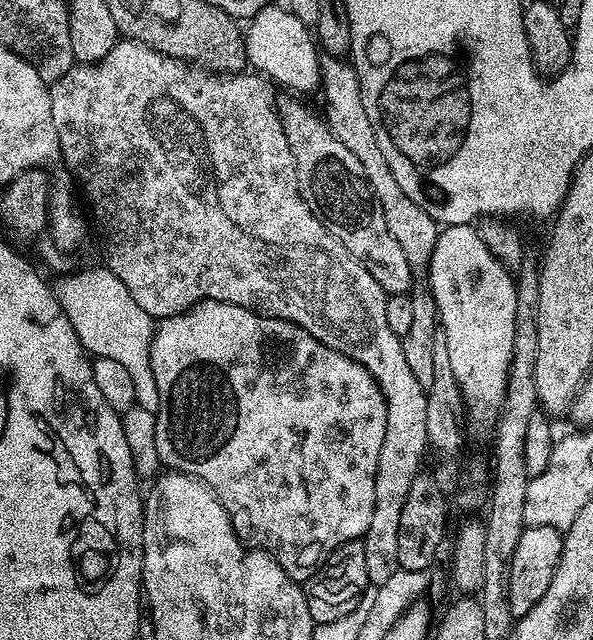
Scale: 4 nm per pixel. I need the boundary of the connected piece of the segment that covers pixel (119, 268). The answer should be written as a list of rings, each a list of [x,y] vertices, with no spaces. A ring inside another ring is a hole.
[[[119,40],[99,62],[72,66],[69,72],[65,72],[65,76],[61,76],[61,80],[57,80],[50,87],[51,115],[53,128],[57,128],[62,165],[67,165],[75,173],[75,178],[79,181],[88,204],[91,205],[91,214],[103,233],[103,254],[107,257],[105,266],[125,284],[130,296],[137,300],[138,307],[143,308],[152,320],[184,314],[196,302],[228,302],[266,314],[269,318],[284,318],[287,322],[297,324],[321,344],[342,354],[348,354],[353,361],[371,373],[373,380],[381,388],[387,411],[385,440],[381,444],[381,456],[377,460],[373,520],[369,520],[369,528],[363,533],[361,541],[365,548],[365,572],[368,583],[379,587],[400,570],[397,560],[397,527],[401,525],[401,508],[405,508],[405,496],[409,496],[409,488],[421,472],[422,466],[419,465],[423,462],[423,453],[429,450],[425,424],[427,391],[419,383],[417,376],[413,376],[413,371],[405,360],[403,340],[389,329],[385,320],[385,304],[389,296],[381,288],[381,284],[377,284],[377,280],[369,276],[362,262],[357,261],[323,227],[321,220],[309,208],[309,204],[305,204],[299,191],[293,152],[289,148],[289,140],[285,140],[285,128],[276,109],[277,94],[274,94],[271,88],[272,83],[255,72],[216,72],[190,62],[180,62],[179,59],[165,56],[140,42]]]

